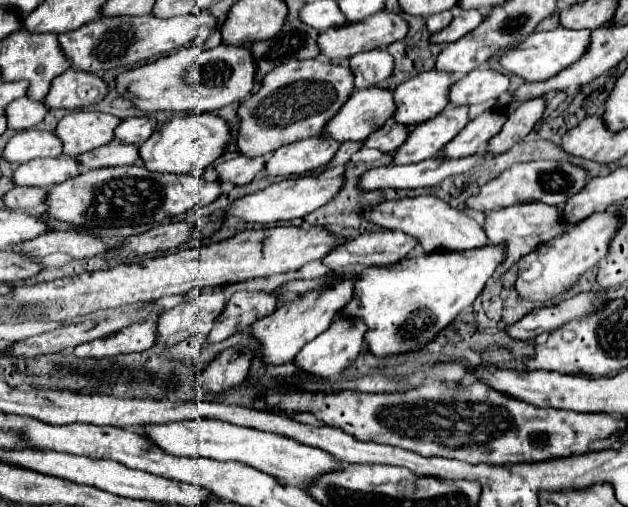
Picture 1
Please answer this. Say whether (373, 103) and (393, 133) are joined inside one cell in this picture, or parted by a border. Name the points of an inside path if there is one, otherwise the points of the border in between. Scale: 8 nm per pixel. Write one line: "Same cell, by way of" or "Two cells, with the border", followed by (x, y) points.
Two cells, with the border (364, 143), (364, 141), (373, 132), (375, 132), (375, 130), (382, 128), (386, 123), (392, 120)

